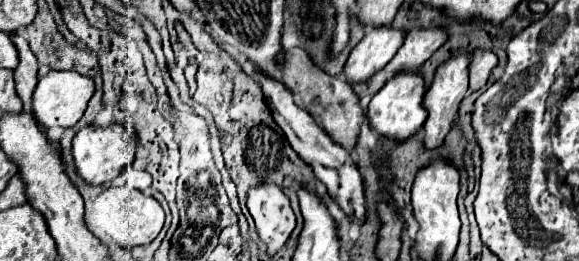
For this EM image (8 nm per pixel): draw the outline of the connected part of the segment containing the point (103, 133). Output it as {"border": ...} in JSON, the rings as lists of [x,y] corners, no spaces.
{"border":[[[112,122],[110,126],[96,126],[88,124],[80,128],[80,132],[74,136],[74,160],[80,176],[88,184],[104,184],[122,174],[122,170],[134,160],[136,156],[136,130],[130,124]]]}

